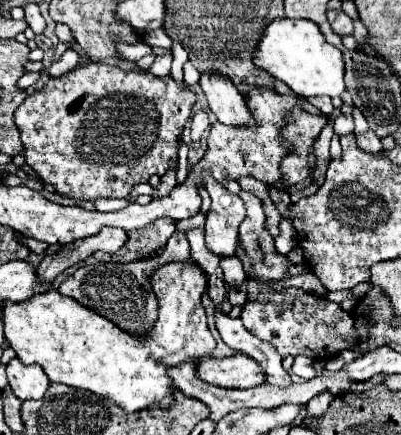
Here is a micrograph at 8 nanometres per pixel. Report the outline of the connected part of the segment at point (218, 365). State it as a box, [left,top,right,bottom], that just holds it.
[195,354,265,388]

